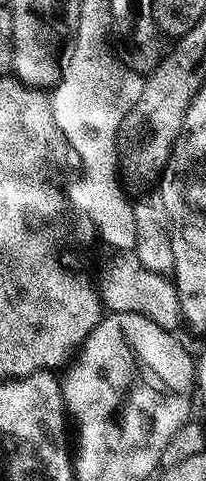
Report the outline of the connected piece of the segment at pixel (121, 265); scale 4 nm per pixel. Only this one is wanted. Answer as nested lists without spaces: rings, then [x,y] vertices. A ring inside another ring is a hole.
[[[118,253],[113,257],[115,259],[107,265],[106,272],[102,275],[102,283],[100,282],[100,294],[105,310],[143,315],[148,317],[148,321],[163,327],[165,331],[177,332],[183,317],[173,282],[167,276],[148,269],[137,257],[131,257],[126,253]]]

